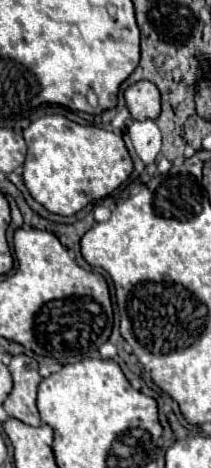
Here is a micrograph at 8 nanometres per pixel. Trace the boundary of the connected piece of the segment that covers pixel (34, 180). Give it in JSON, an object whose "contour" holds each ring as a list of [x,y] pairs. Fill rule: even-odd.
{"contour":[[[60,114],[33,121],[23,131],[29,147],[23,179],[37,203],[57,215],[75,215],[85,205],[111,195],[133,171],[133,161],[121,135],[99,127],[73,123]]]}

